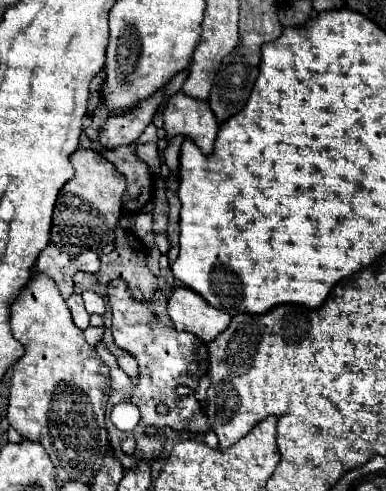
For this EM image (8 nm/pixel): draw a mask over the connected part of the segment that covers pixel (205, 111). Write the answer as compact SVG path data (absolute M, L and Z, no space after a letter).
M178 91L176 95L168 97L164 109L164 127L168 137L186 135L194 139L206 155L210 155L214 149L218 123L212 115L212 109L208 107L208 101Z

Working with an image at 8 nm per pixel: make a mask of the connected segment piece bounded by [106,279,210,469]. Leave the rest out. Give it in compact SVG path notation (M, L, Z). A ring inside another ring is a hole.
M116 279L116 283L108 283L108 303L112 309L112 335L114 335L114 343L130 353L138 367L140 367L140 375L138 381L128 379L128 375L124 371L116 371L116 379L112 379L112 389L110 389L110 399L106 403L106 413L108 413L108 433L110 433L110 445L114 449L114 455L122 461L124 469L130 469L136 465L138 459L154 459L160 455L162 451L162 439L156 437L146 437L144 429L146 427L172 427L176 431L182 429L190 429L190 431L202 431L206 433L208 421L204 417L204 413L200 411L200 403L198 399L190 393L184 397L176 395L176 387L184 385L188 389L196 389L198 381L202 375L206 375L208 371L208 347L202 339L196 339L196 335L192 333L184 333L184 343L182 343L182 333L176 331L168 319L166 313L166 301L158 299L152 303L142 303L132 299L128 287L124 281ZM120 401L128 401L134 403L140 409L140 423L134 431L120 431L112 425L110 421L110 411L116 403ZM156 405L166 405L168 413L158 413ZM126 437L134 437L136 439L136 451L132 455L126 455L120 449L122 439Z

